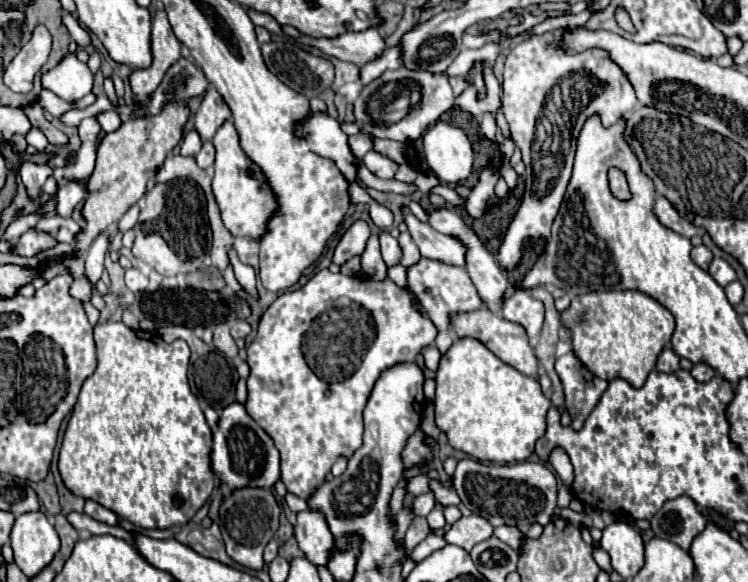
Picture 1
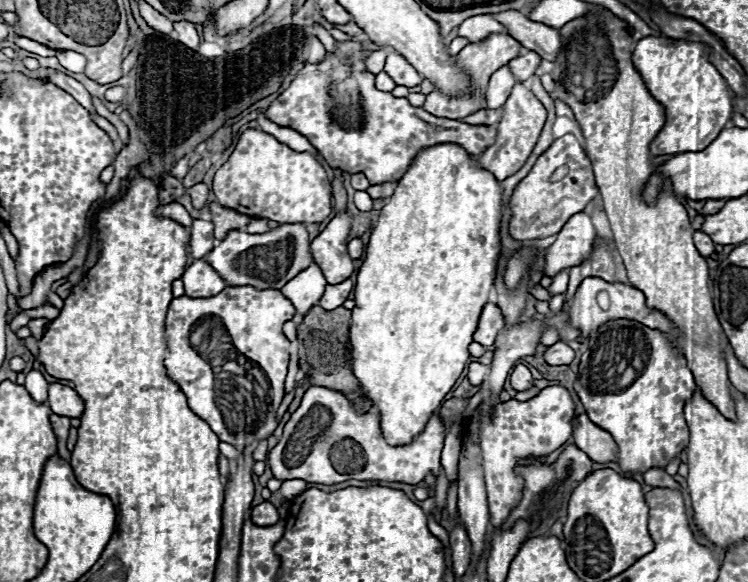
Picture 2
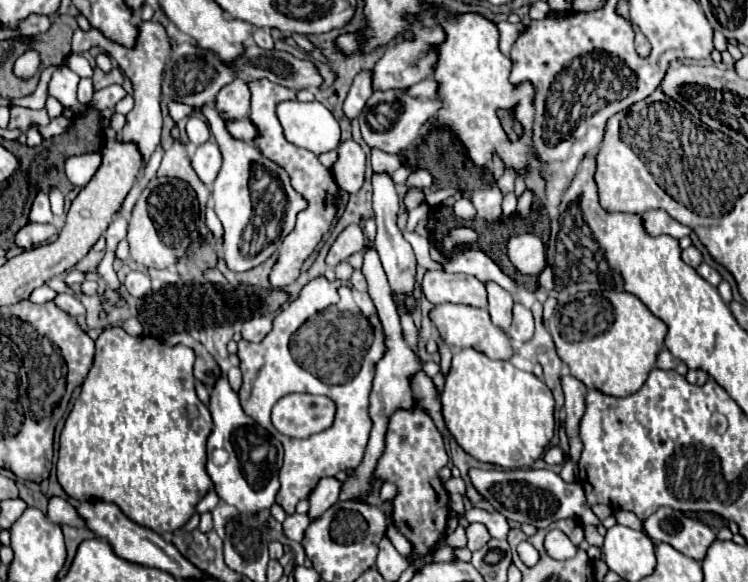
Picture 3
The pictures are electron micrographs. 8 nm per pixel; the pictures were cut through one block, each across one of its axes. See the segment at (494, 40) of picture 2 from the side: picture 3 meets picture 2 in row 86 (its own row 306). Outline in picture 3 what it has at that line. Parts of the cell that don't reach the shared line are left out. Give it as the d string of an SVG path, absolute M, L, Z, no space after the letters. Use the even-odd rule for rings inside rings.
M426 270L422 278L424 296L436 306L444 302L470 304L486 308L486 288L484 284L468 274L448 274L444 270Z

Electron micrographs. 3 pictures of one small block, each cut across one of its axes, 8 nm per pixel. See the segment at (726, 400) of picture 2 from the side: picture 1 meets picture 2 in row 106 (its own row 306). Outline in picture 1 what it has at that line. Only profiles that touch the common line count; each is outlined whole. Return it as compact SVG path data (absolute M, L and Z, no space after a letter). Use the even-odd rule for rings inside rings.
M638 290L576 296L570 308L560 314L560 320L572 332L576 356L592 374L604 380L624 378L636 388L646 382L658 354L674 332L674 316L660 302Z

